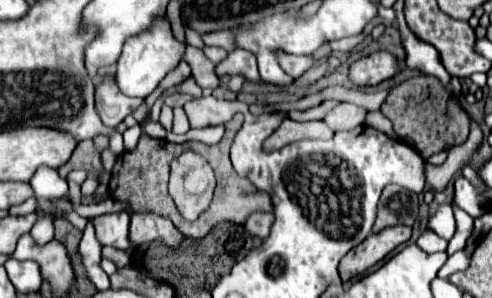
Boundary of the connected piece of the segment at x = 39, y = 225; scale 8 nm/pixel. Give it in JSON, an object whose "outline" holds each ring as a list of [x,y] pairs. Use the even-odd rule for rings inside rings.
{"outline":[[[37,209],[35,213],[37,213],[37,221],[35,221],[35,227],[31,229],[31,233],[33,233],[33,239],[43,245],[53,239],[53,231],[55,231],[53,215],[43,215],[41,209]]]}

